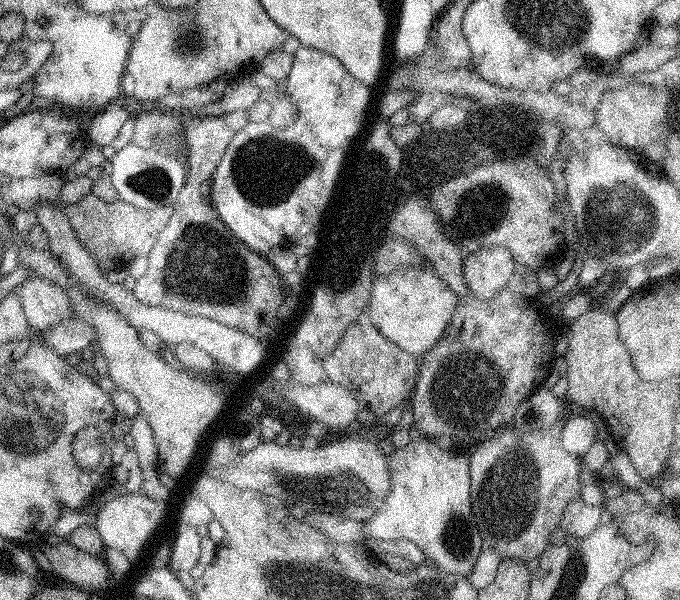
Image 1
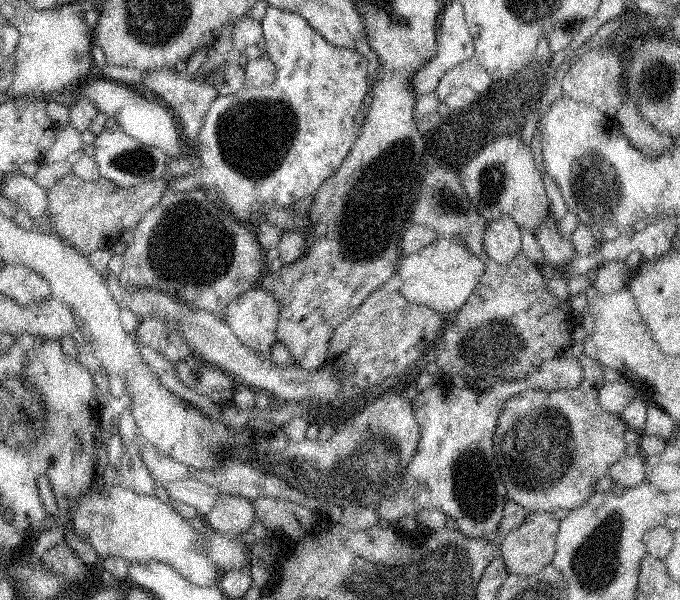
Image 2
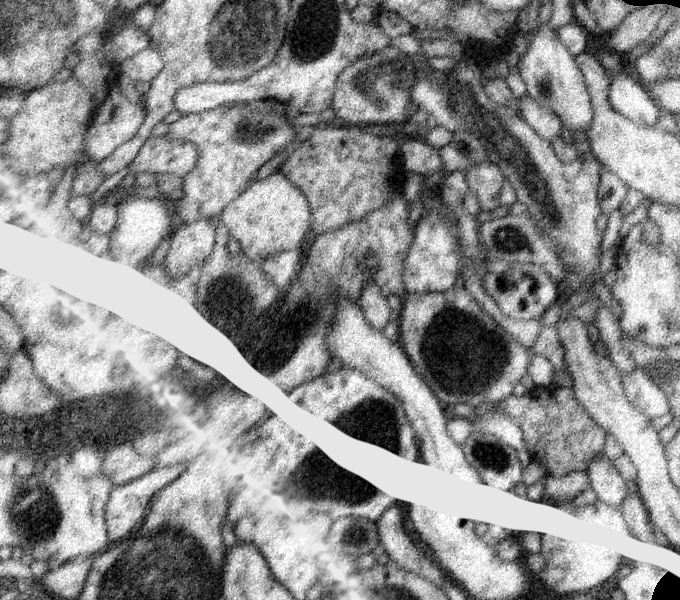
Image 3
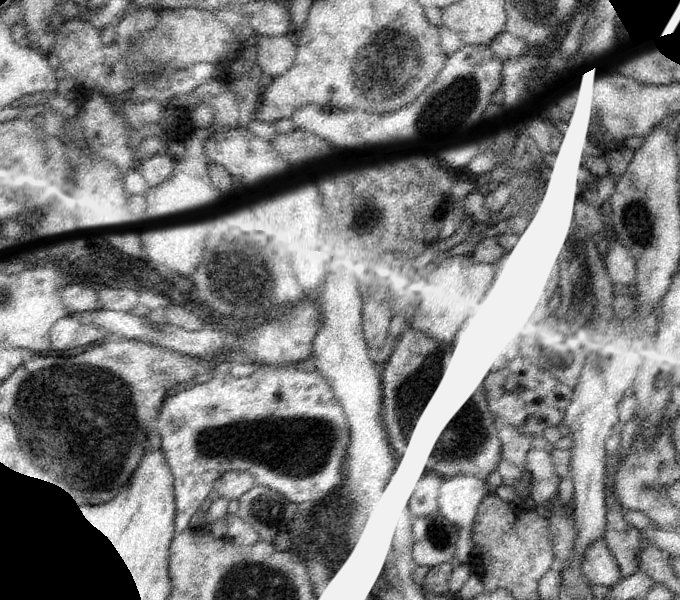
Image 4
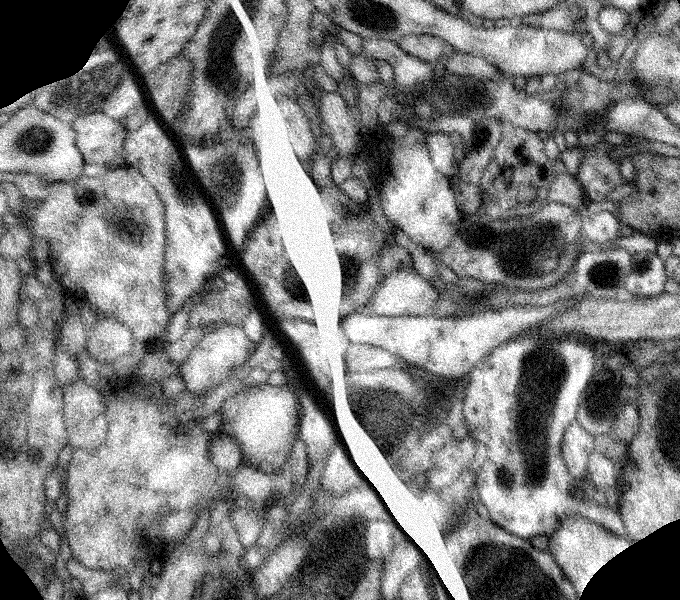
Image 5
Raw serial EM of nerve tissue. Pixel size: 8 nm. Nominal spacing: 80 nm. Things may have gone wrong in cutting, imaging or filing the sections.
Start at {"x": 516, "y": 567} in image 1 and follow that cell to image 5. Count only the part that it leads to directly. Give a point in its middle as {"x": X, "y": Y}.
{"x": 100, "y": 139}

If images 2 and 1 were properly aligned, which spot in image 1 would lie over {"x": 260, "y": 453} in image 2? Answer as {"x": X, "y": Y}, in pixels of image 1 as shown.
{"x": 232, "y": 446}

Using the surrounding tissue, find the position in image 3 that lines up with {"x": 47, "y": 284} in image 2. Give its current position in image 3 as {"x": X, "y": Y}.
{"x": 613, "y": 376}

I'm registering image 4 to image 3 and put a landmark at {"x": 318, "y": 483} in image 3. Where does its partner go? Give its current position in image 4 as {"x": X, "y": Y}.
{"x": 266, "y": 446}

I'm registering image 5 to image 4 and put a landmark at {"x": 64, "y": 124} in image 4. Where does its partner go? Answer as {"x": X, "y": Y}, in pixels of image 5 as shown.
{"x": 169, "y": 556}

